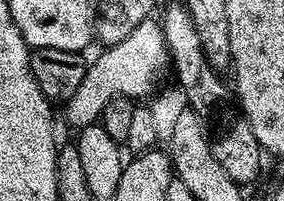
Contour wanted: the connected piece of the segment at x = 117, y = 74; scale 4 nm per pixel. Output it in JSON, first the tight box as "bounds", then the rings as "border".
{"bounds":[65,17,169,129],"border":[[[148,17],[145,21],[141,21],[141,25],[137,25],[137,29],[133,29],[133,33],[129,33],[129,37],[125,37],[125,41],[117,41],[117,45],[100,50],[100,52],[100,55],[95,59],[95,64],[92,62],[88,66],[85,81],[81,81],[77,93],[73,93],[73,97],[65,104],[67,123],[69,126],[75,127],[74,129],[82,129],[94,123],[99,123],[105,105],[109,105],[109,101],[113,101],[113,97],[120,95],[132,101],[146,100],[156,90],[156,88],[154,89],[155,82],[162,77],[163,70],[168,70],[169,67],[163,25],[155,17]]]}

